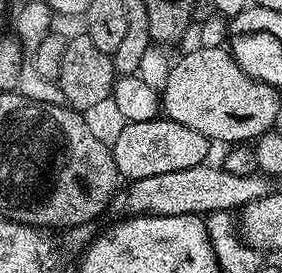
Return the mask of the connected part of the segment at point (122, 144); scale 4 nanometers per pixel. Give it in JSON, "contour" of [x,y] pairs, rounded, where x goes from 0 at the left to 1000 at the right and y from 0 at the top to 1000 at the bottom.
{"contour":[[[553,432],[528,447],[440,451],[436,473],[408,498],[408,527],[390,531],[394,560],[426,648],[461,667],[486,652],[532,652],[543,637],[599,637],[613,623],[670,623],[723,597],[734,553],[755,542],[752,516],[589,432]]]}

